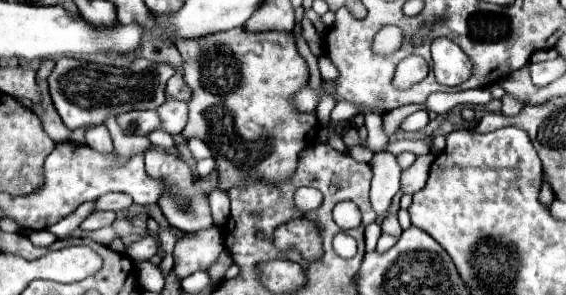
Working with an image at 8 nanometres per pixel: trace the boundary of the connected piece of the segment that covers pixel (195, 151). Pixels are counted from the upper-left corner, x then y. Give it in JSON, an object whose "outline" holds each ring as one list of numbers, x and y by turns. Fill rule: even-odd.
{"outline":[[190,138,190,140,188,140,188,146,190,146,190,150,192,150,192,156,194,156,196,160,212,156,210,148,208,148,208,146,206,146,206,142,202,142,200,138]]}

